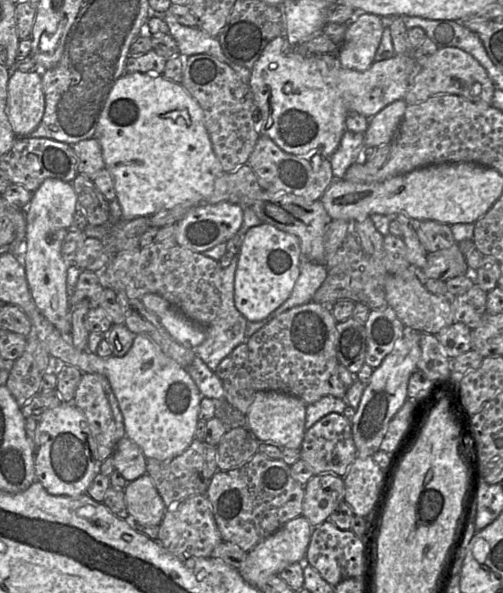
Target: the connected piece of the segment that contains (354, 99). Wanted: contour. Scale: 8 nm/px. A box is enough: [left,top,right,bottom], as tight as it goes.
[249,36,418,159]

